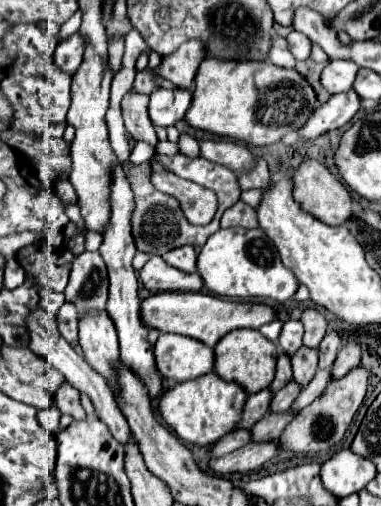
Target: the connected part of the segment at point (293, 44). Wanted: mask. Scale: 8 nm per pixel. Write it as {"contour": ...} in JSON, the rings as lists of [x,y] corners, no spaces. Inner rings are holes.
{"contour":[[[292,30],[292,32],[286,36],[286,40],[288,40],[288,50],[290,50],[296,58],[306,60],[306,58],[310,56],[310,46],[312,46],[310,38],[306,38],[304,34],[298,34],[296,30]]]}

